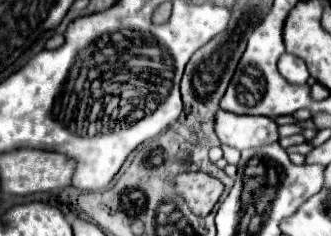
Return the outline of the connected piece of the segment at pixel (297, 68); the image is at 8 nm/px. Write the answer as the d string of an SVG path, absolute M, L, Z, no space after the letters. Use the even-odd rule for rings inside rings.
M282 54L282 58L278 60L278 72L290 84L304 84L310 78L306 64L300 58L292 56L292 54Z

